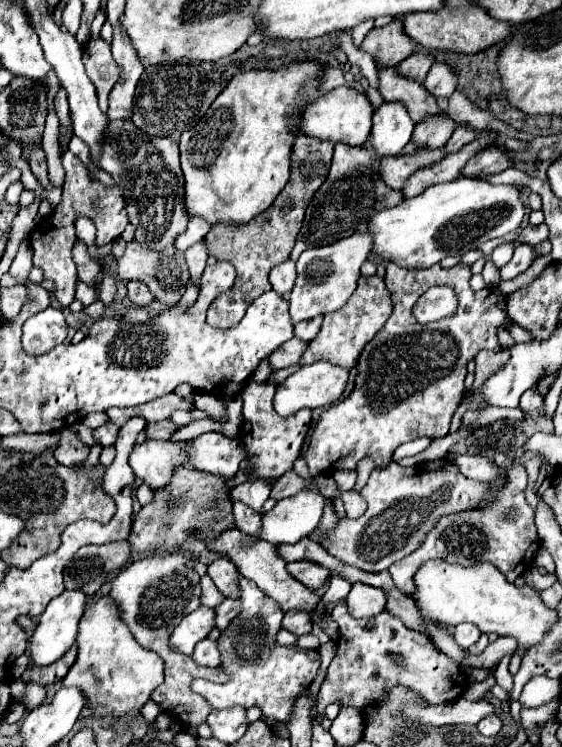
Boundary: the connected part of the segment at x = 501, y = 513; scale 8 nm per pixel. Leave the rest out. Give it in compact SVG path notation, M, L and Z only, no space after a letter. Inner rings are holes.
M512 465L506 471L506 483L498 489L496 497L490 503L486 503L484 507L474 509L474 511L462 511L462 513L442 517L436 523L436 527L428 533L428 537L420 549L416 549L406 559L396 561L390 567L390 575L396 583L396 587L402 593L414 595L412 577L420 569L420 565L428 559L446 559L448 563L458 563L462 567L490 561L502 571L502 575L508 581L514 581L518 575L528 571L534 563L540 543L538 543L538 535L536 535L536 527L534 527L534 509L528 505L526 495L524 495L526 485L528 485L526 469L522 465ZM510 509L518 511L518 515L514 519L506 517L506 513Z

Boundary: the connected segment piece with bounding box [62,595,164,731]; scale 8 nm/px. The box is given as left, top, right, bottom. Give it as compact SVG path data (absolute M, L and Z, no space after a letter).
M108 595L100 597L90 605L80 621L78 629L78 659L62 679L65 687L78 687L88 707L94 709L94 717L114 717L116 731L128 731L126 717L130 713L140 713L144 703L150 699L152 691L164 679L164 663L154 651L146 651L130 635L130 629L120 619L118 607Z

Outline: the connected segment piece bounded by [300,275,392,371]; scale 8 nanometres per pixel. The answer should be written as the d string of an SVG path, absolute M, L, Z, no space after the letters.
M378 275L361 276L358 279L358 287L356 287L354 295L348 299L348 303L344 307L340 307L338 311L324 315L322 329L316 335L316 339L312 339L308 343L308 349L304 351L300 365L310 365L316 361L330 361L330 363L340 365L350 371L356 365L364 345L368 341L372 341L372 337L384 327L384 323L388 321L390 315L392 315L392 301L390 301L390 293L388 293L384 281L380 281Z

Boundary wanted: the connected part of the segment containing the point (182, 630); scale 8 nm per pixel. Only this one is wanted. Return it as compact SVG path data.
M198 607L190 615L186 615L172 631L170 635L170 647L178 653L192 655L194 645L202 641L210 629L214 627L214 609L210 607Z

